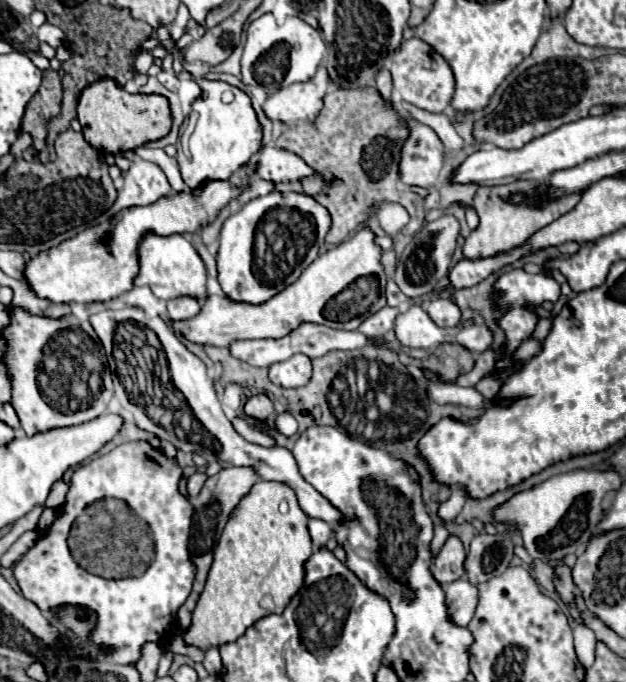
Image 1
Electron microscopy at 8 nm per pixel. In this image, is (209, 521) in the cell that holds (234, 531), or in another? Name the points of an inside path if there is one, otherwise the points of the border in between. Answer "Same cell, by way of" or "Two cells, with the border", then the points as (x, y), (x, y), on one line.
Two cells, with the border (197, 602), (201, 592), (204, 590), (205, 582), (211, 569), (214, 544), (221, 537), (225, 524), (235, 506), (249, 493), (253, 484), (260, 479)

